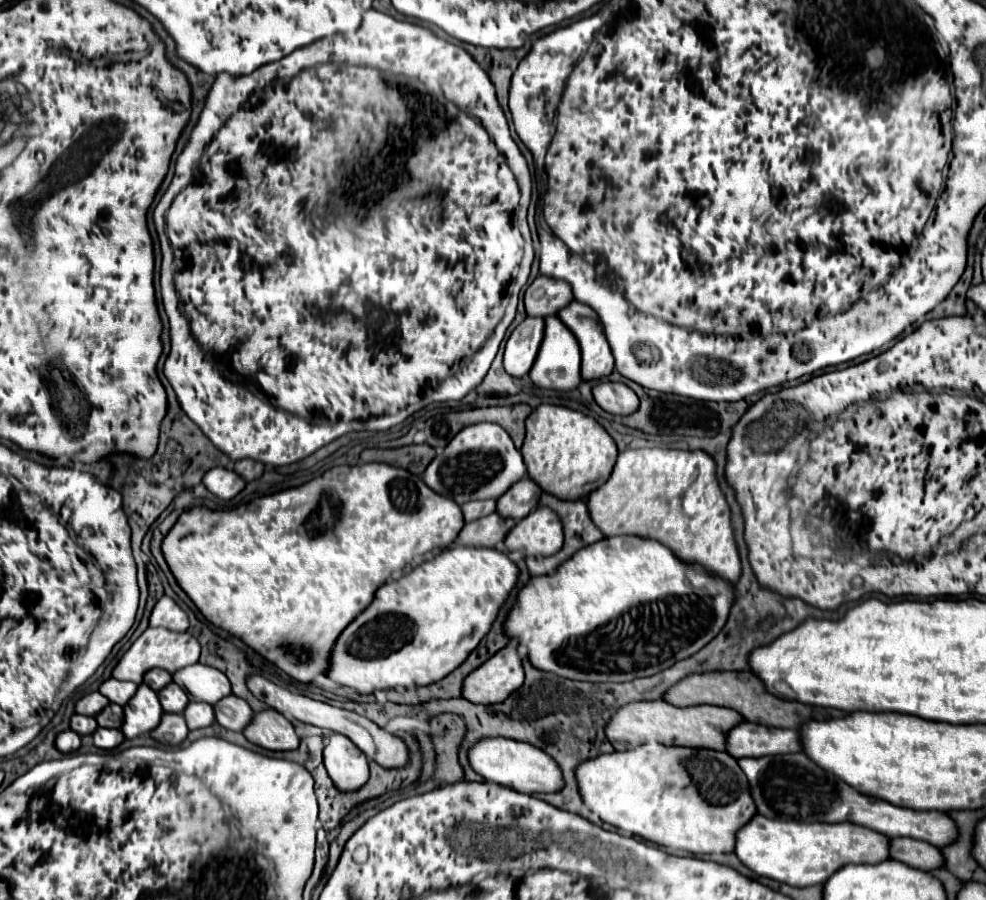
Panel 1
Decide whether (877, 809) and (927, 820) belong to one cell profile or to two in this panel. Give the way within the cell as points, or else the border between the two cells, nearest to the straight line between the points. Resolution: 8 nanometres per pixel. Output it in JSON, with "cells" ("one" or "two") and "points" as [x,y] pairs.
{"cells":"one","points":[[903,817]]}

